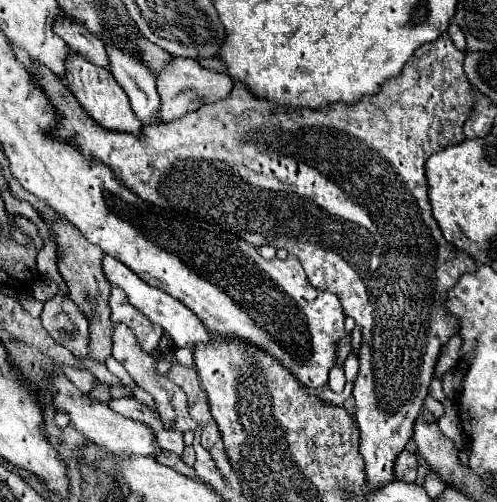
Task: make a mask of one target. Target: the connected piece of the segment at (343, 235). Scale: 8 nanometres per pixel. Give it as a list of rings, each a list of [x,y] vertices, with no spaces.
[[[444,32],[434,42],[428,42],[416,50],[416,54],[408,62],[408,66],[404,66],[404,74],[400,74],[400,78],[396,78],[396,82],[388,82],[388,86],[384,86],[384,90],[380,90],[380,94],[372,94],[372,98],[364,98],[364,102],[360,102],[360,106],[352,106],[352,110],[344,110],[344,106],[332,106],[332,110],[318,110],[318,112],[316,110],[278,110],[276,106],[272,106],[268,102],[260,102],[258,98],[252,98],[252,94],[248,94],[246,86],[236,84],[228,98],[214,102],[214,104],[206,104],[206,106],[198,108],[192,114],[186,114],[184,118],[180,118],[176,122],[158,122],[156,126],[144,126],[140,136],[106,130],[100,124],[92,122],[92,118],[88,118],[86,110],[82,110],[80,102],[74,98],[70,88],[66,86],[64,78],[60,78],[58,74],[52,74],[52,70],[48,70],[44,64],[32,62],[32,66],[30,66],[32,80],[36,82],[36,86],[40,90],[44,90],[52,108],[60,116],[56,126],[50,130],[50,134],[54,138],[74,144],[84,158],[98,160],[98,162],[106,164],[114,172],[114,178],[122,186],[126,186],[136,196],[140,196],[140,200],[144,200],[152,206],[158,206],[164,210],[174,210],[180,214],[190,214],[190,216],[200,218],[204,222],[216,224],[216,226],[224,228],[226,232],[236,234],[238,238],[242,238],[244,242],[248,242],[256,248],[260,248],[260,246],[274,246],[276,250],[286,248],[288,254],[298,258],[300,264],[304,266],[304,272],[308,276],[310,286],[314,286],[318,290],[328,290],[328,292],[338,296],[338,300],[344,308],[344,314],[354,318],[356,326],[362,330],[364,350],[368,348],[368,354],[358,356],[360,372],[358,372],[358,378],[354,382],[356,424],[360,428],[360,452],[362,452],[364,462],[366,462],[368,486],[380,486],[380,482],[394,480],[394,460],[404,450],[408,440],[412,438],[414,420],[422,410],[422,402],[424,402],[424,398],[428,394],[428,386],[434,378],[434,366],[436,366],[436,358],[440,356],[440,346],[444,346],[444,342],[448,342],[458,330],[456,318],[446,316],[446,310],[444,310],[448,290],[460,280],[462,274],[474,272],[474,260],[466,252],[448,244],[444,240],[440,228],[436,226],[436,220],[432,218],[432,208],[428,202],[426,178],[424,178],[424,164],[432,154],[436,154],[448,146],[460,144],[464,140],[462,126],[470,118],[470,114],[478,102],[476,92],[472,90],[472,86],[470,86],[470,82],[462,70],[462,62],[464,62],[464,52],[456,50],[448,32]]]

